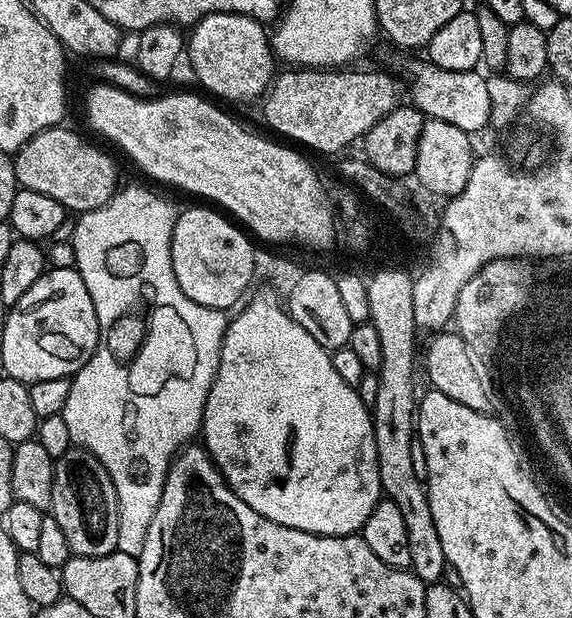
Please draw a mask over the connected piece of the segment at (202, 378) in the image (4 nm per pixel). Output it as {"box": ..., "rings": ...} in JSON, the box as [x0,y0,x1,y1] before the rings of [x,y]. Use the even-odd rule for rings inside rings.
{"box":[45,185,228,559],"rings":[[[139,185],[120,188],[112,195],[106,205],[90,209],[87,213],[78,214],[75,221],[71,241],[51,243],[45,249],[45,261],[53,269],[78,269],[81,279],[85,283],[85,291],[89,291],[89,299],[93,299],[97,311],[99,324],[99,345],[93,351],[89,363],[85,363],[70,378],[69,400],[63,408],[63,418],[69,427],[72,446],[87,449],[103,464],[105,471],[109,471],[109,479],[113,479],[113,487],[117,491],[119,504],[119,526],[117,527],[118,552],[138,559],[145,547],[145,535],[149,535],[149,523],[153,523],[153,515],[157,515],[157,503],[161,503],[161,491],[165,487],[167,472],[176,453],[184,445],[194,442],[200,436],[203,428],[203,412],[205,399],[211,390],[215,372],[219,366],[221,343],[227,330],[228,314],[221,309],[201,307],[201,303],[193,303],[181,287],[177,287],[177,275],[173,275],[173,259],[171,258],[171,236],[175,226],[177,209],[174,209],[159,193],[150,193]]]}

